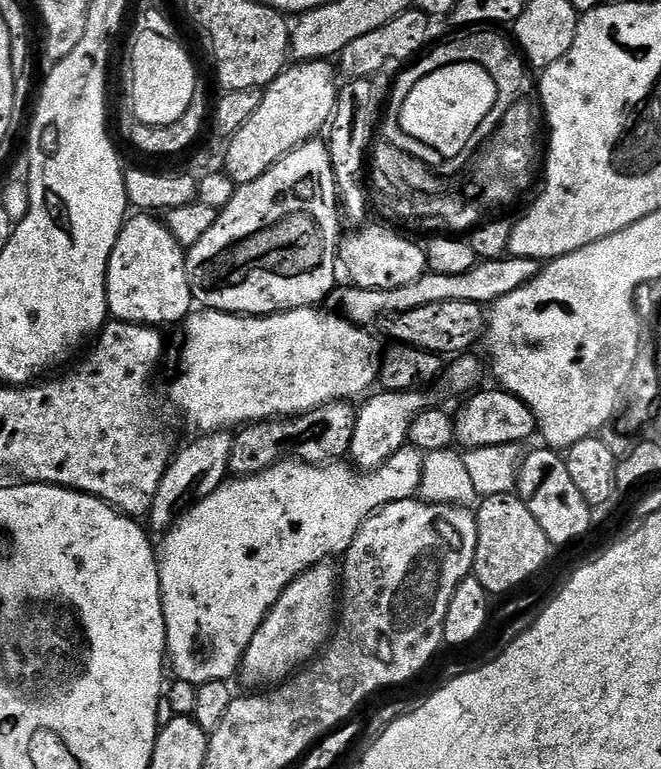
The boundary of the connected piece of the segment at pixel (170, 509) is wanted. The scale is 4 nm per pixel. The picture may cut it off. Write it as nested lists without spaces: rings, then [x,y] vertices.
[[[231,431],[211,432],[199,435],[189,448],[175,453],[172,463],[162,478],[162,486],[158,486],[158,494],[154,498],[154,506],[150,513],[151,531],[159,534],[167,533],[176,523],[178,517],[187,512],[196,501],[214,494],[229,479],[230,456],[234,436]]]

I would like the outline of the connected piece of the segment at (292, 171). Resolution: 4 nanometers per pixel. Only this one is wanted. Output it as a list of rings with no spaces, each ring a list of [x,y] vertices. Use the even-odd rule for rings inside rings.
[[[317,138],[300,144],[290,154],[286,154],[262,178],[254,178],[254,182],[239,185],[225,208],[219,209],[214,226],[202,234],[199,242],[194,242],[192,248],[187,249],[188,281],[192,287],[192,298],[197,305],[213,312],[234,312],[237,316],[273,316],[275,312],[289,312],[295,308],[314,308],[323,305],[323,300],[332,292],[336,284],[336,268],[338,272],[338,257],[342,243],[342,205],[340,191],[336,188],[334,166],[332,165],[332,151],[323,139]]]

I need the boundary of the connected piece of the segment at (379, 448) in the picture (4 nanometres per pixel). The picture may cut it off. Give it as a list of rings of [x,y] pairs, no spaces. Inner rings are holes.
[[[380,390],[369,395],[363,401],[364,406],[360,406],[358,410],[350,453],[351,463],[371,473],[376,468],[382,467],[390,458],[394,458],[394,454],[398,454],[398,450],[402,450],[409,443],[408,435],[410,426],[414,426],[414,418],[418,418],[418,414],[422,414],[427,408],[433,407],[434,400],[430,392]]]

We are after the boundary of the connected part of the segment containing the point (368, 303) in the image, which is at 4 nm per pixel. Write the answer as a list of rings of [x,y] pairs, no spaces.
[[[509,254],[501,260],[479,261],[473,268],[466,270],[466,274],[438,274],[429,270],[418,282],[412,282],[410,286],[402,286],[398,290],[370,290],[352,286],[344,296],[342,315],[352,324],[372,326],[368,324],[375,320],[383,321],[389,314],[414,310],[418,306],[434,306],[438,302],[474,302],[481,306],[491,306],[539,276],[541,267],[539,260]]]

